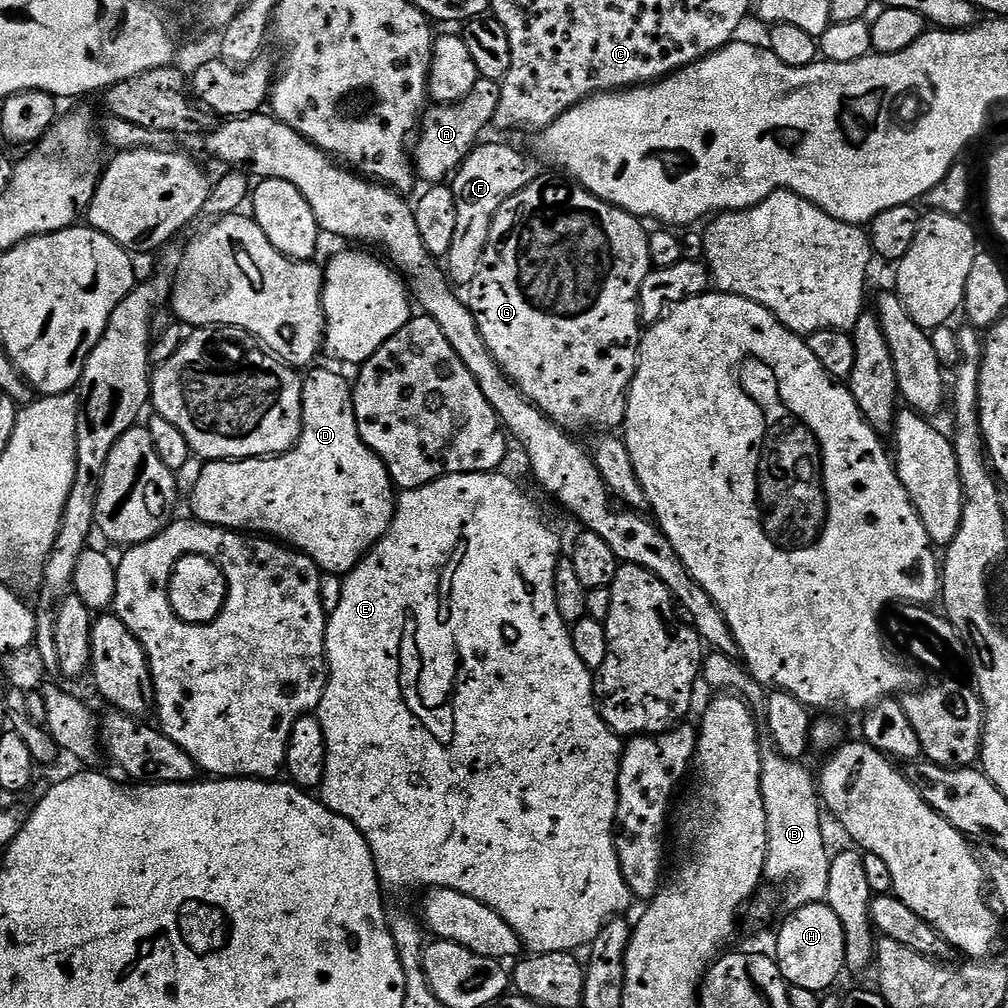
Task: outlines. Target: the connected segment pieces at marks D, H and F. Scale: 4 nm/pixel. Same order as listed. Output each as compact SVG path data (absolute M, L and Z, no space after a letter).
M315 368L302 380L302 422L296 445L278 456L205 463L198 486L194 486L190 493L191 515L202 524L271 538L297 552L303 552L316 563L321 573L343 577L388 533L396 513L398 492L387 466L365 446L358 434L353 385L349 377L347 380L332 368Z
M826 902L810 903L791 911L776 942L774 956L791 987L820 994L829 988L845 969L845 932L841 919Z
M484 143L476 144L463 164L456 169L456 181L452 180L450 184L458 206L458 223L446 257L446 275L460 290L467 289L468 285L474 282L474 274L478 274L478 266L486 250L490 226L496 211L538 176L537 161L531 155L523 156L518 149L511 148L508 144Z

